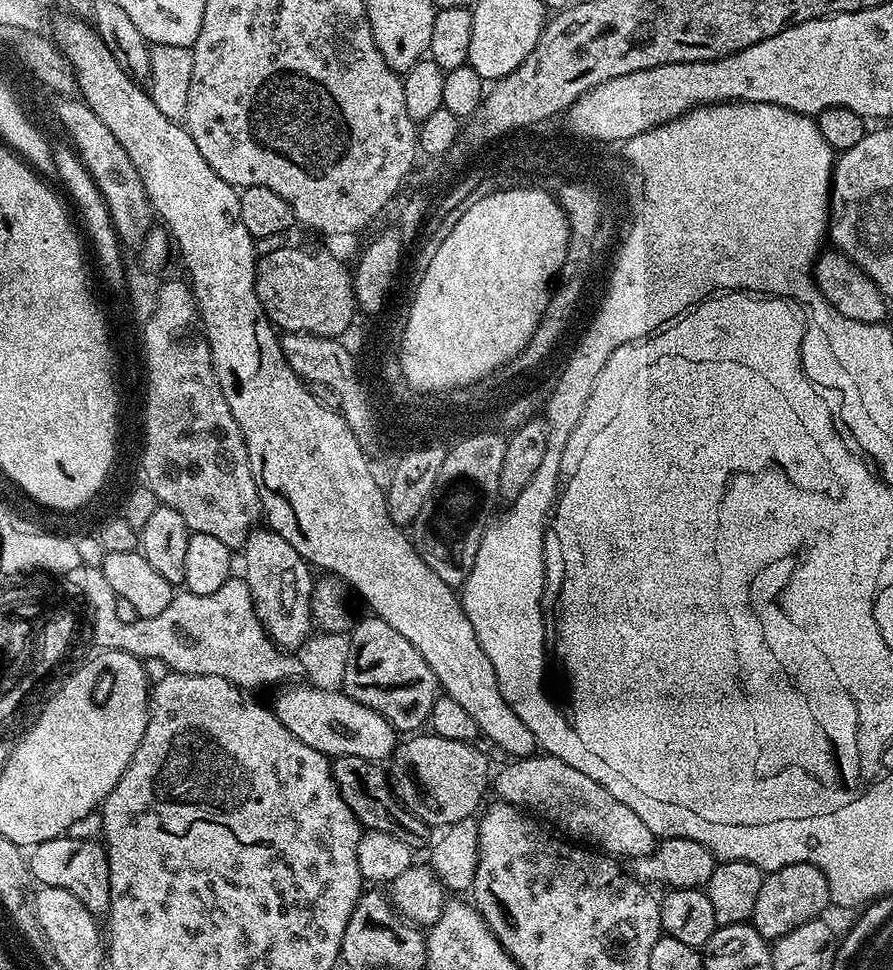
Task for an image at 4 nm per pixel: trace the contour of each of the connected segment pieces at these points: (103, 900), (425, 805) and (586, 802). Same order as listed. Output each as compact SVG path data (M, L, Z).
M65 834L35 845L27 857L28 869L32 872L37 885L70 890L70 894L74 894L74 898L78 898L82 906L90 910L92 916L107 917L110 910L108 849L99 839L83 840L76 835Z
M409 735L405 744L397 743L390 757L390 783L396 799L429 826L447 826L462 822L467 816L476 816L485 803L484 791L490 788L487 754L467 740L424 735Z
M533 754L508 763L512 764L506 765L494 776L494 792L496 788L500 795L497 797L501 801L531 810L545 821L553 820L569 832L565 832L569 837L591 842L597 849L617 858L639 858L648 856L655 850L658 838L646 826L646 822L642 822L642 818L638 818L634 810L630 810L630 806L618 802L618 798L614 798L614 794L610 794L606 786L598 786L594 778L574 770L574 766L566 766L562 758Z

